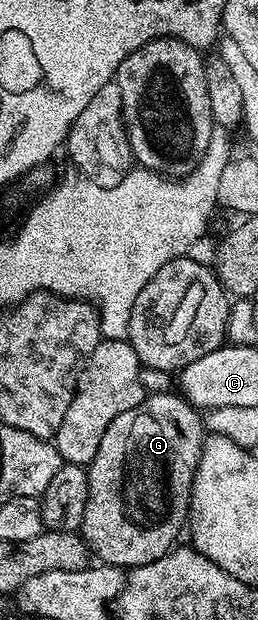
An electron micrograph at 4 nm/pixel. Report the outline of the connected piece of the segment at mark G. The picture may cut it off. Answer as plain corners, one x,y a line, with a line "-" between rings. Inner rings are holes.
173,391
148,394
144,401
141,401
135,407
131,407
131,411
123,411
123,415
111,419
111,427
107,427
107,431
103,431
103,439
99,439
99,451
95,451
95,459
87,466
89,474
89,498
87,499
87,511
83,511
83,523
79,530
81,536
89,544
90,554
100,564
116,565
117,568
128,571
137,565
155,563
155,559
167,555
170,549
178,544
177,536
183,533
189,520
191,487
195,479
197,464
201,458
201,446
204,445
206,436
207,430
202,414
194,405
185,400
184,397

